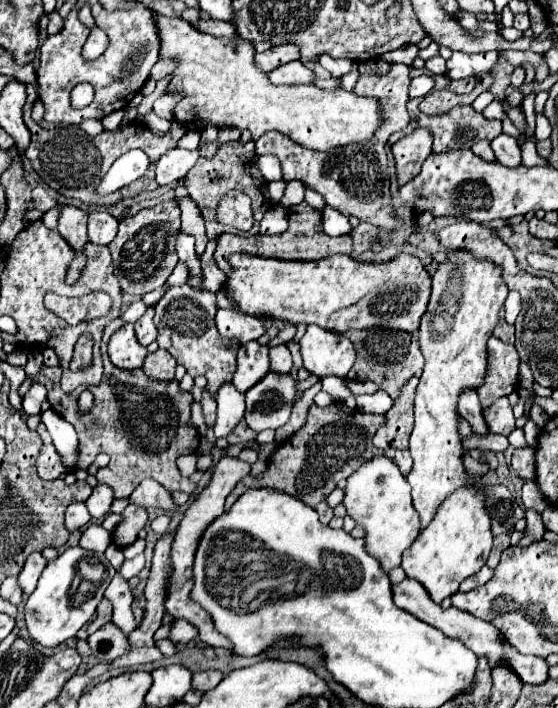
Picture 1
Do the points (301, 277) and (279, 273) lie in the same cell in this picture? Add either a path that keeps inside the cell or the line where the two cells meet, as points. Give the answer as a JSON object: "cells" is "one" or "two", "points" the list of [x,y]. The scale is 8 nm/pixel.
{"cells":"one","points":[[290,277]]}

